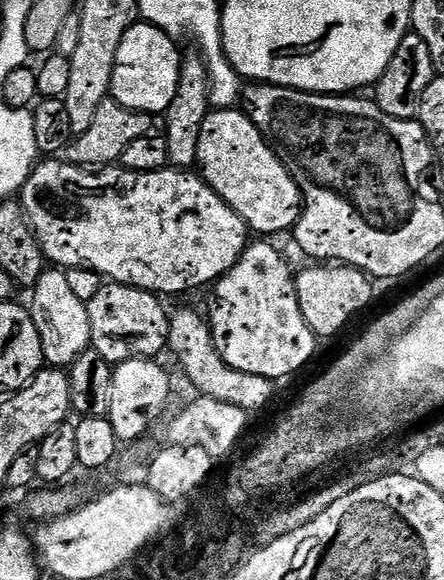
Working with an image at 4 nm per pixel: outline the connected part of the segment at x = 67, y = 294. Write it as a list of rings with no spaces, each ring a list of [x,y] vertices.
[[[45,270],[42,278],[38,278],[36,287],[31,289],[30,296],[30,311],[34,326],[38,326],[38,334],[42,338],[45,361],[53,368],[67,369],[92,346],[87,304],[82,302],[82,298],[74,295],[70,282],[66,282],[64,270]]]

